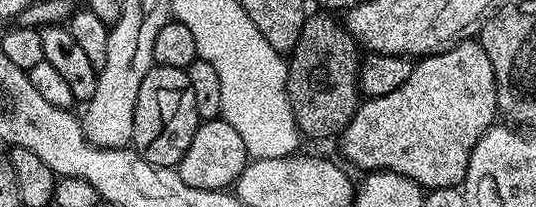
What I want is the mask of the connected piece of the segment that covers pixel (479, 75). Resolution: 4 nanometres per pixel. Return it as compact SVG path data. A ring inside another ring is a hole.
M478 40L462 41L449 51L416 60L412 64L409 79L405 79L405 83L401 83L397 91L366 98L343 129L338 138L339 145L343 148L344 155L362 171L384 169L390 173L405 175L427 191L453 189L463 184L469 171L473 147L477 147L481 135L485 135L496 124L496 103L495 76L493 63L489 63L489 55L485 55Z

